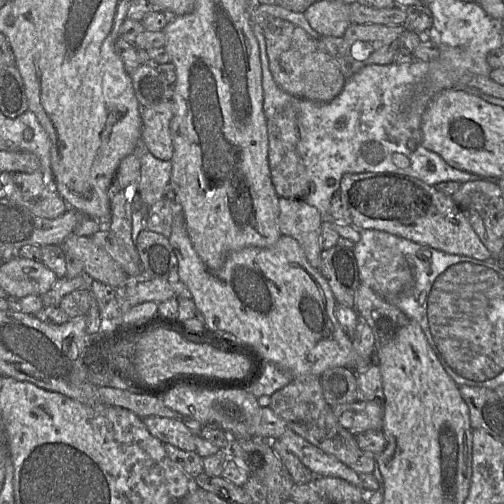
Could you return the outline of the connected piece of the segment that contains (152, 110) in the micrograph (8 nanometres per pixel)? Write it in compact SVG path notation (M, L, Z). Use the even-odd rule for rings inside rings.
M171 99L151 107L144 107L141 112L141 144L153 156L164 161L170 161L173 156L170 132L173 116L174 105Z

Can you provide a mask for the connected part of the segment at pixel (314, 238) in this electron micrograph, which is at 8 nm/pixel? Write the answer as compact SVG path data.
M279 197L278 228L299 243L311 266L320 272L320 234L324 220L317 208L304 200Z

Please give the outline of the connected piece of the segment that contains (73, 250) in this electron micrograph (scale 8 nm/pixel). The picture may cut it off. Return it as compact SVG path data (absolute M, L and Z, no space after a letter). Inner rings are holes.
M70 235L61 247L83 264L83 271L90 280L97 280L113 288L126 285L128 274L90 237Z

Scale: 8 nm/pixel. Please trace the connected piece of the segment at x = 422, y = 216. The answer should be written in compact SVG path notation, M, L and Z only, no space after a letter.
M390 172L347 173L338 191L349 207L352 226L358 230L387 232L451 255L492 259L452 197L419 179Z

